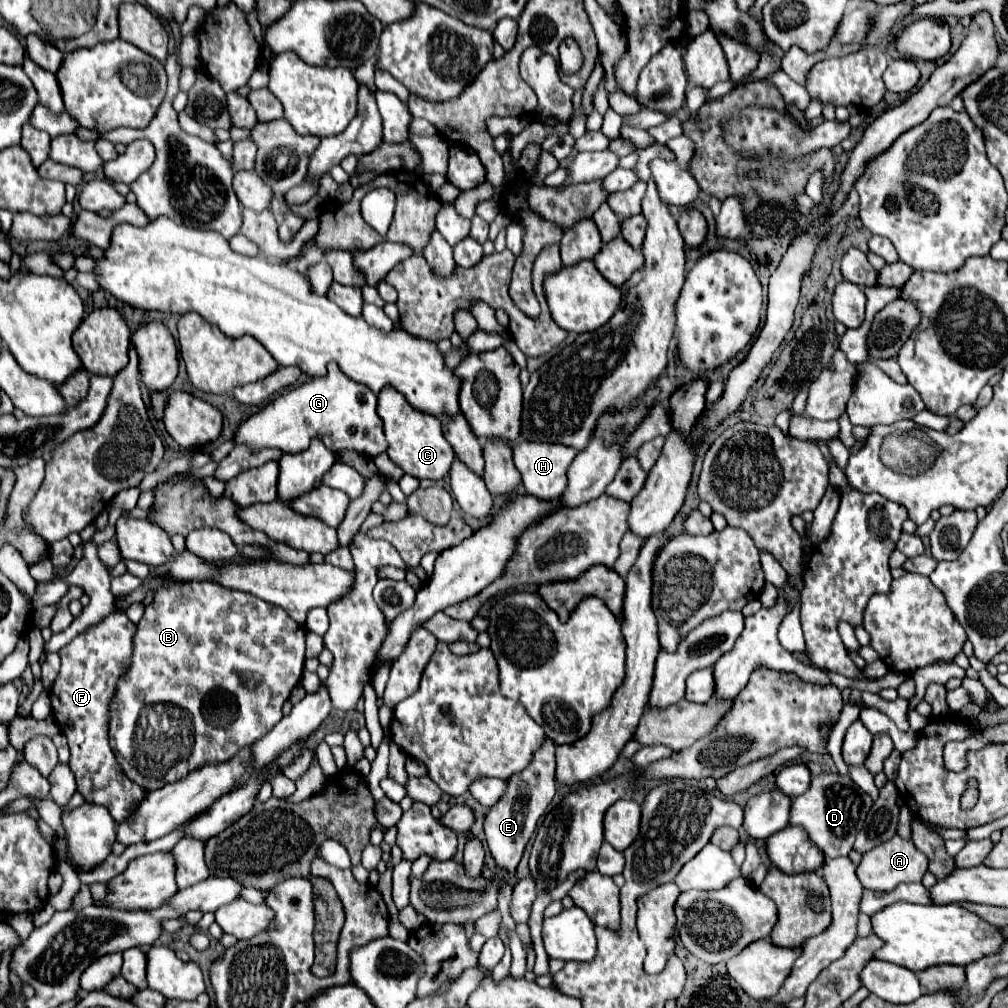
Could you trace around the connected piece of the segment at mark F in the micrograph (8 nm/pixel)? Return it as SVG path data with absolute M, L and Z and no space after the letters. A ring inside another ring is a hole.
M114 612L100 624L78 634L70 644L60 648L62 668L50 688L54 718L70 746L70 770L76 776L78 792L86 802L104 806L114 822L126 820L144 798L144 790L124 776L108 744L108 706L114 696L116 680L128 668L132 654L132 636L136 626L126 614Z

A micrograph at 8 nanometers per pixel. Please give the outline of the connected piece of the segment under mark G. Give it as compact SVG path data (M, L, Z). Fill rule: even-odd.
M330 364L326 376L314 378L284 396L278 396L266 408L244 420L234 432L234 444L246 446L250 452L278 448L282 454L296 454L306 450L312 438L324 442L332 452L356 450L370 458L388 448L376 414L376 396L368 386L344 376L336 364Z

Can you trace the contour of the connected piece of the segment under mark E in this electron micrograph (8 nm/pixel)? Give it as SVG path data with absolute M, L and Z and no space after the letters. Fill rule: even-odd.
M546 740L542 750L538 750L534 754L532 764L524 772L518 772L508 778L508 792L500 798L500 804L492 806L490 812L486 814L484 832L486 832L488 850L490 850L496 866L506 874L512 874L516 870L516 866L522 858L522 852L524 852L532 832L536 830L538 818L544 814L546 806L552 802L552 798L556 794L554 750L556 750L556 744L552 740Z

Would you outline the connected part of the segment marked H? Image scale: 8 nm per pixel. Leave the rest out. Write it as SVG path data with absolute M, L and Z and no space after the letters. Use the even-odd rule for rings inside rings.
M520 442L514 446L514 462L516 468L522 474L522 484L526 486L526 492L540 498L540 500L554 500L564 492L564 486L568 484L568 466L572 464L576 456L574 448L568 448L564 444L544 444L544 442Z

